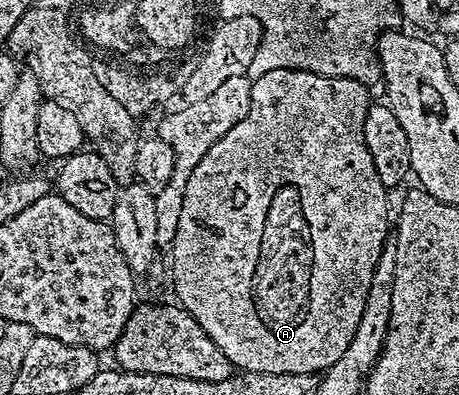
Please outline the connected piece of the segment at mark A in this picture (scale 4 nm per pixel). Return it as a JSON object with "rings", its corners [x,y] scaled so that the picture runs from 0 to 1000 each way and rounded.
{"rings":[[[595,180],[588,190],[577,190],[573,200],[551,203],[547,225],[547,276],[527,311],[519,311],[510,324],[499,327],[484,347],[473,349],[462,367],[438,392],[436,408],[407,430],[407,456],[401,458],[401,489],[394,504],[392,559],[386,562],[383,590],[377,592],[375,610],[366,628],[370,648],[362,656],[362,676],[370,684],[370,716],[379,724],[379,757],[390,787],[412,818],[431,830],[431,841],[449,856],[453,876],[466,886],[475,901],[475,916],[484,922],[495,942],[508,947],[553,949],[558,954],[699,954],[715,944],[715,934],[730,924],[741,904],[749,904],[758,873],[769,863],[776,833],[782,830],[784,803],[791,800],[793,772],[804,742],[804,716],[810,711],[810,681],[819,661],[824,638],[824,613],[832,597],[832,547],[837,527],[837,496],[826,484],[819,458],[810,458],[810,438],[802,428],[802,413],[789,385],[784,367],[784,306],[793,278],[789,261],[791,233],[778,220],[763,220],[756,210],[723,210],[715,200],[682,200],[669,190],[638,190],[632,180]]]}

